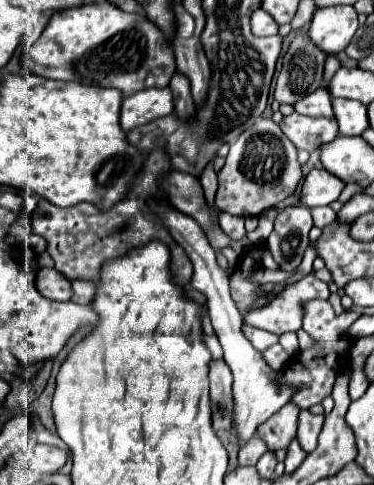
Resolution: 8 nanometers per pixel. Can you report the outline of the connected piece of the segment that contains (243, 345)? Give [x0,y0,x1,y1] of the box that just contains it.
[153,204,289,444]

